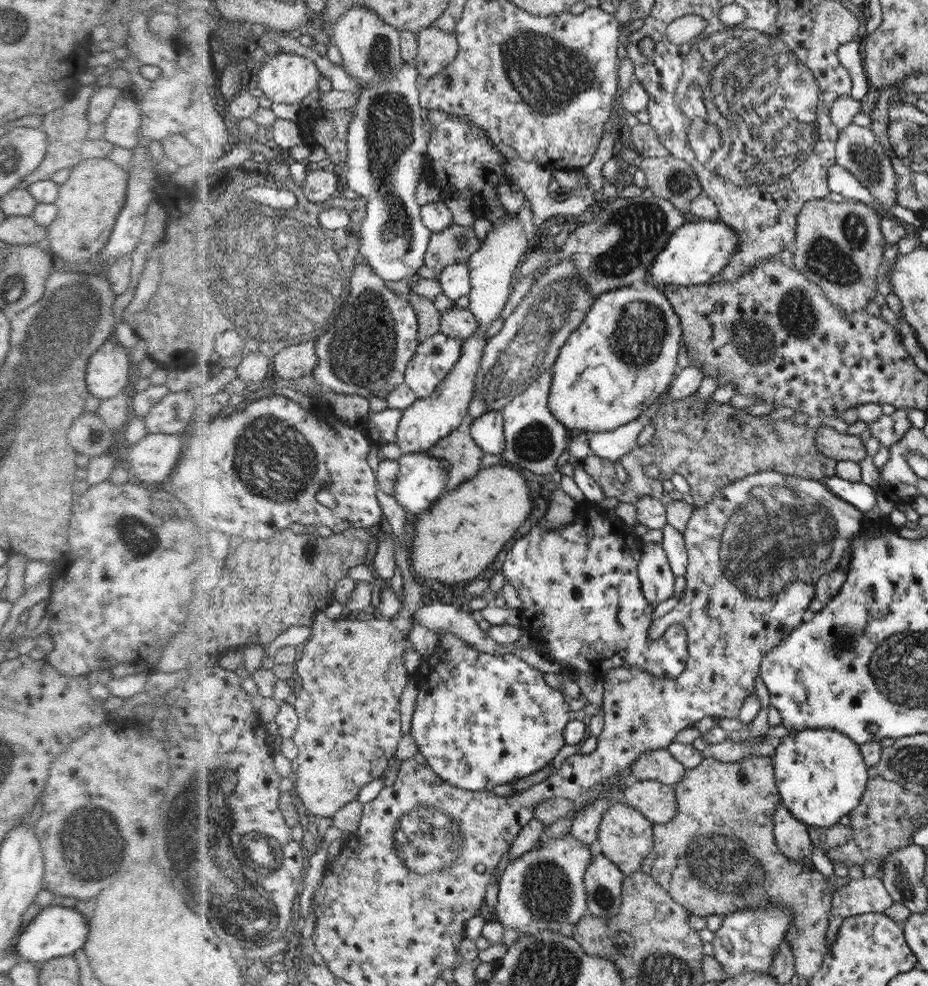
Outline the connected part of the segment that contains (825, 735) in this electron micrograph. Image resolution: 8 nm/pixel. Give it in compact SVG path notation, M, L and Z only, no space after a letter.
M805 728L796 732L789 731L777 746L773 763L776 765L780 802L807 826L828 828L836 825L842 816L849 814L861 803L870 780L868 765L865 763L860 744L834 728Z

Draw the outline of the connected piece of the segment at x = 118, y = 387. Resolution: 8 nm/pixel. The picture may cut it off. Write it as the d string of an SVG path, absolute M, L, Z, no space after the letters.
M114 338L94 352L85 370L85 383L91 396L100 400L112 398L128 388L129 353Z

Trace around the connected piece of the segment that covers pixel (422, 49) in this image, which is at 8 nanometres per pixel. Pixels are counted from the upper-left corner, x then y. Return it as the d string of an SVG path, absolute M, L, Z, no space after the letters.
M438 26L423 28L419 32L419 55L416 66L425 80L427 76L436 76L443 70L446 70L446 65L450 64L455 59L459 51L459 44L454 32L446 32Z

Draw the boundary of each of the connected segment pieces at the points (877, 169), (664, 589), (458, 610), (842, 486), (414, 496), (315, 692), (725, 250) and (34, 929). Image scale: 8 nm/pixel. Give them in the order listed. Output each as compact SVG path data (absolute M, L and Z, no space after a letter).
M850 124L839 131L839 137L835 144L835 158L837 166L848 170L855 178L862 182L864 188L868 188L870 196L886 207L898 205L898 179L892 169L891 153L886 151L871 131L871 127L862 127Z
M662 543L642 544L637 571L640 573L644 595L655 607L673 596L675 574L672 572Z
M441 602L428 605L414 603L414 606L414 619L431 628L432 632L440 636L454 634L482 653L496 654L499 643L494 642L489 634L482 633L466 607Z
M834 475L821 480L828 485L834 493L837 493L842 500L849 501L863 511L870 511L876 508L876 489L866 485L862 481L850 482Z
M429 451L403 453L401 473L397 484L395 498L404 506L406 512L420 516L424 510L428 510L442 498L447 492L446 483L449 479L449 470L446 468L446 460L439 456L431 455Z
M319 612L312 624L312 638L303 646L297 675L302 686L296 709L300 726L294 738L298 748L297 791L311 815L332 818L346 804L358 800L360 790L382 779L399 751L402 732L402 696L412 680L404 654L412 646L404 633L388 618L361 621L354 616L340 620Z
M690 218L684 227L678 228L669 239L664 250L654 259L650 275L656 284L674 286L703 285L720 277L720 272L729 264L730 258L737 254L737 244L741 238L733 226L722 220L706 221Z
M45 906L25 928L22 928L16 945L17 954L32 963L45 963L59 956L74 955L79 948L83 948L88 934L88 920L75 907Z

